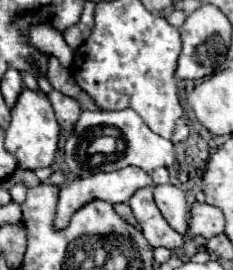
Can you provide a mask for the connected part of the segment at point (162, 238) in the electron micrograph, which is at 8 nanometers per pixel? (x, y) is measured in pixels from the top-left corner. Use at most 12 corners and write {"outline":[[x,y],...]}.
{"outline":[[153,187],[135,191],[129,205],[153,247],[175,251],[185,237],[171,229],[153,201]]}

